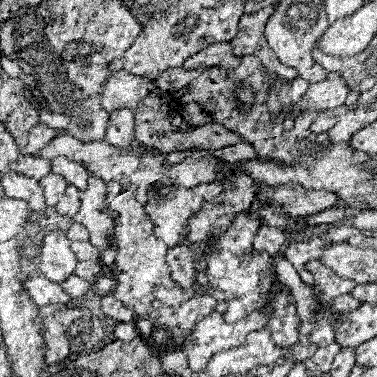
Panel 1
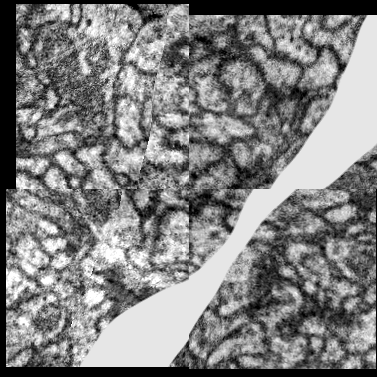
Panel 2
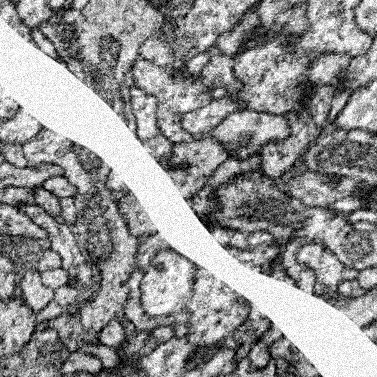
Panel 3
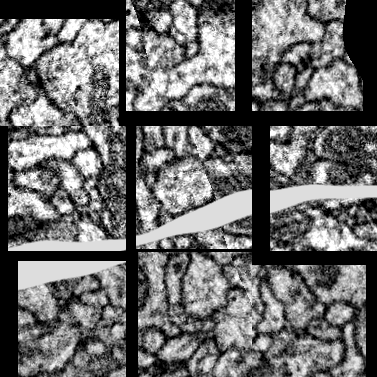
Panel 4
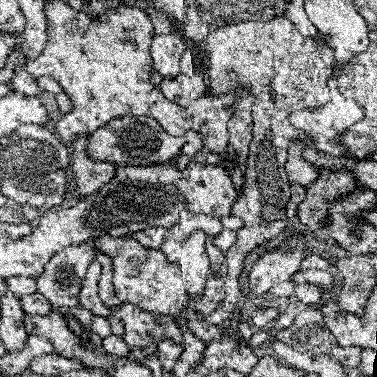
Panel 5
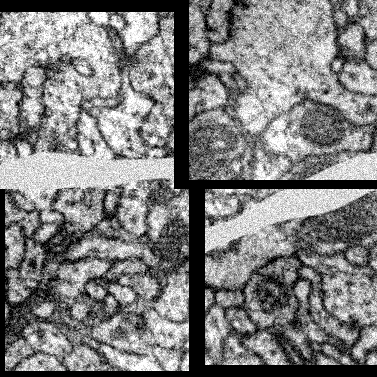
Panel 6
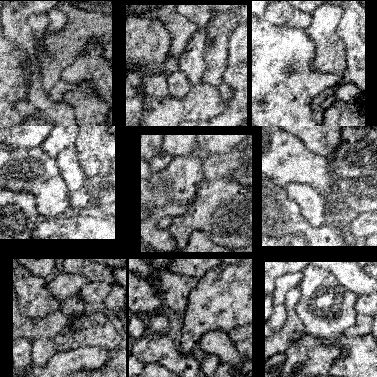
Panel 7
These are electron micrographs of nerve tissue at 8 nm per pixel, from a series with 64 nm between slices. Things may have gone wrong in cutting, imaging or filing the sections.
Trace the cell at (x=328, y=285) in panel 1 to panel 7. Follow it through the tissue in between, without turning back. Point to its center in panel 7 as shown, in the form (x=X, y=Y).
(x=328, y=310)

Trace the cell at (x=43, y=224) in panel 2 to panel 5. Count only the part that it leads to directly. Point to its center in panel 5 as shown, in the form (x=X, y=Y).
(x=310, y=261)

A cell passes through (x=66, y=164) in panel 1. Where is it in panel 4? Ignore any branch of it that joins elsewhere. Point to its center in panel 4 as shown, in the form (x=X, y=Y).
(x=90, y=163)

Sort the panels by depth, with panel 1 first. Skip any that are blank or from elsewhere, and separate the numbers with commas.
1, 2, 3, 4, 5, 6, 7

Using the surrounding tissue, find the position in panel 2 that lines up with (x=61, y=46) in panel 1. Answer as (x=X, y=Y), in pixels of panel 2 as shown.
(x=80, y=49)

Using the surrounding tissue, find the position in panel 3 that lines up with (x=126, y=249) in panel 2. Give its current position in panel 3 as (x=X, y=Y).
(x=119, y=309)

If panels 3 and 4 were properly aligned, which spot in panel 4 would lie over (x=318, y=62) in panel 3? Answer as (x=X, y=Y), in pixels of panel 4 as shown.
(x=275, y=45)

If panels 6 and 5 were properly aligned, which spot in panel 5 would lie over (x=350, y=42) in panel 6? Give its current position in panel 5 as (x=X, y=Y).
(x=165, y=53)

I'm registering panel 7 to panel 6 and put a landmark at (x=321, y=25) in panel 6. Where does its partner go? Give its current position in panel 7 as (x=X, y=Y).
(x=236, y=53)

